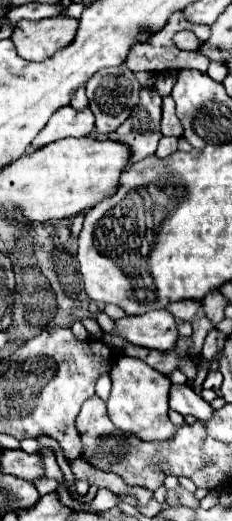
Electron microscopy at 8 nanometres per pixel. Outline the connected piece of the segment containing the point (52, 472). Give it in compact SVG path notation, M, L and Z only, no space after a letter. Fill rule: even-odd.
M40 448L40 450L38 450L38 454L42 456L44 476L46 476L46 478L56 480L58 484L64 484L64 482L66 482L66 480L64 480L64 474L62 474L62 470L60 470L60 466L58 466L56 456L52 454L52 450L50 450L50 448Z

